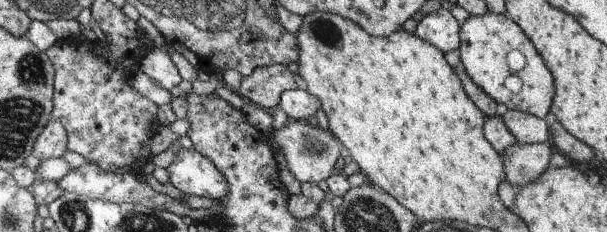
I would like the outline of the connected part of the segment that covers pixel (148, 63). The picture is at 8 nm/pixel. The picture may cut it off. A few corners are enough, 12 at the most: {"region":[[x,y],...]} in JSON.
{"region":[[168,45],[144,54],[141,70],[168,90],[182,81]]}

